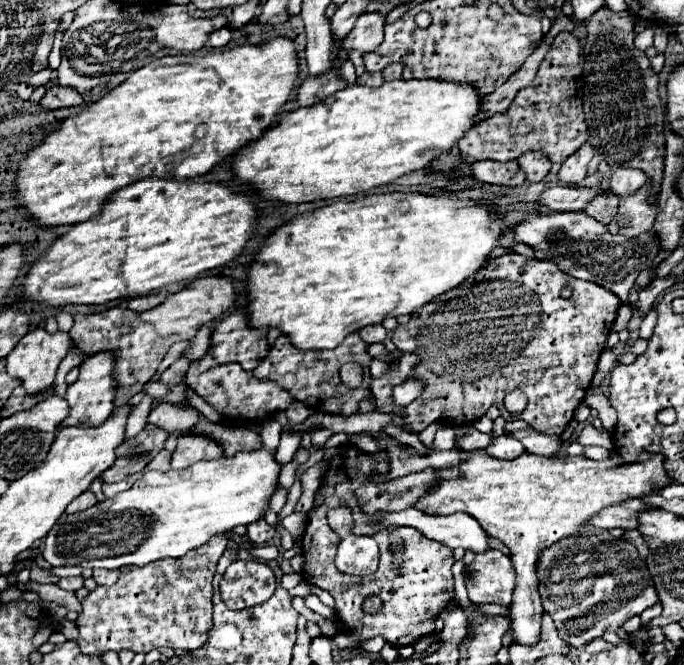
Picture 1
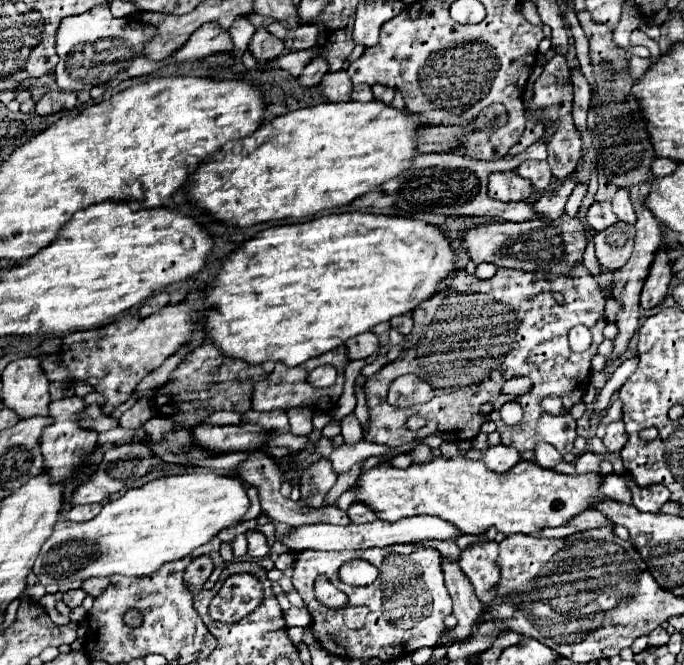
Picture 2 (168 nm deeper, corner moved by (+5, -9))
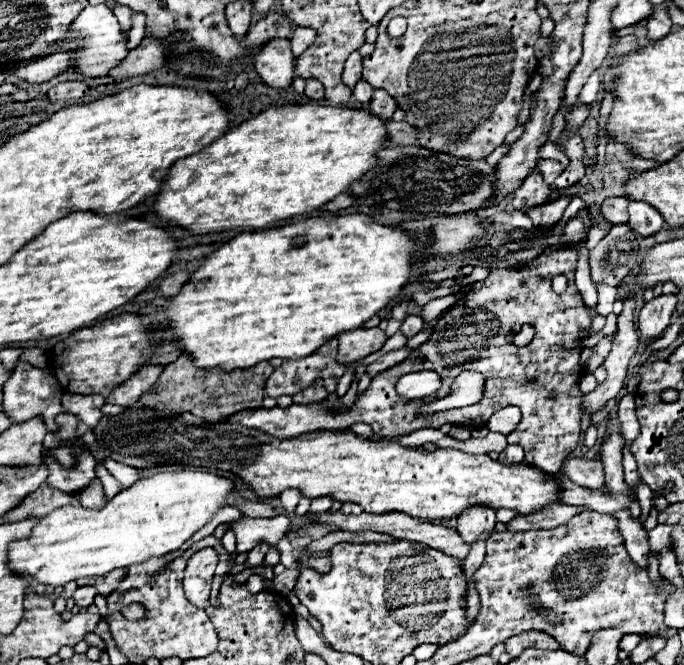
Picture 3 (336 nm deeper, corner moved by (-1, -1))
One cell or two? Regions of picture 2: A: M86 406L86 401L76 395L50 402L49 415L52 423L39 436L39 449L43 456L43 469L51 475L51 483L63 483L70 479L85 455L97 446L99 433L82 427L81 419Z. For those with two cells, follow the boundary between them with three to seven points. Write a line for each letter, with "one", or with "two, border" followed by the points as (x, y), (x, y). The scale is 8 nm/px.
A: one

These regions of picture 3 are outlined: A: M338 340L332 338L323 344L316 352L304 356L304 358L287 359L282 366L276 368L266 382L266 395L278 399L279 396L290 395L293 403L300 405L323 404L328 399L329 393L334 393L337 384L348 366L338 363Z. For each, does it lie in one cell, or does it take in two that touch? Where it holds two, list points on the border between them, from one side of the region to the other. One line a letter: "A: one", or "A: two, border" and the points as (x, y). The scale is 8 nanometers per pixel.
A: two, border (328, 393), (323, 383), (318, 379), (292, 396)

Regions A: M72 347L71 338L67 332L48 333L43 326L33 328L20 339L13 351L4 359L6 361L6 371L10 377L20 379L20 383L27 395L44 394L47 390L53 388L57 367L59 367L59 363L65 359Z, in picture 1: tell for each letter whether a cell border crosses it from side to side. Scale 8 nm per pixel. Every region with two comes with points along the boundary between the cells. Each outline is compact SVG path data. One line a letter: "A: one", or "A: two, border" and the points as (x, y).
A: one

